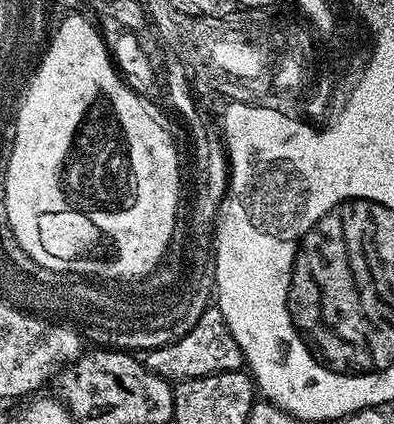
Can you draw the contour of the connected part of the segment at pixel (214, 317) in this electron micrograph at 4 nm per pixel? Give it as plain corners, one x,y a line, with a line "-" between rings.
208,306
184,336
177,337
170,344
161,345
148,351
142,362
153,374
165,380
178,382
192,380
218,372
238,372
244,367
243,351
233,338
221,310
217,306

